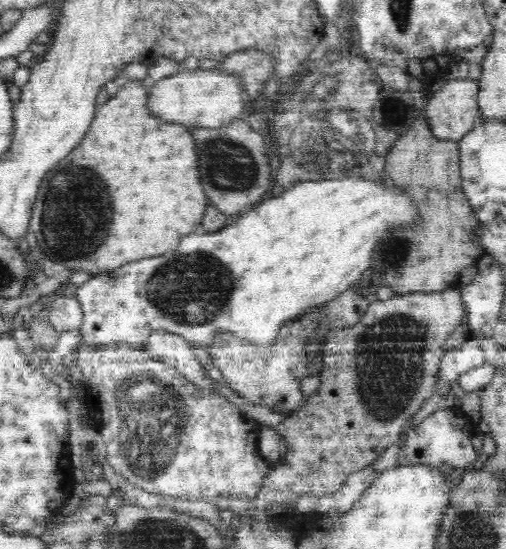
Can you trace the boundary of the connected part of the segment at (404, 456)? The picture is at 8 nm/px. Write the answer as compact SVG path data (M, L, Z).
M439 409L428 415L420 424L408 427L400 436L405 438L403 446L399 450L396 465L432 464L432 466L449 466L449 468L471 468L477 452L473 450L471 436L465 432L459 432L459 424L453 422L455 414L451 410Z

